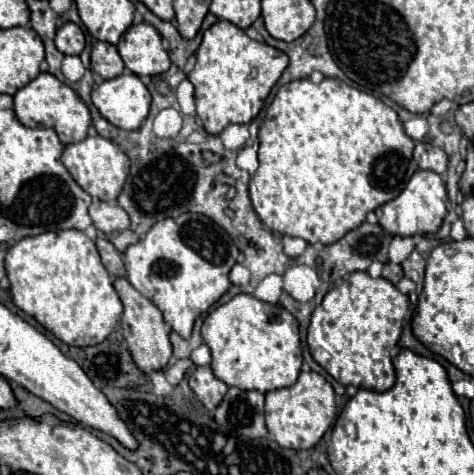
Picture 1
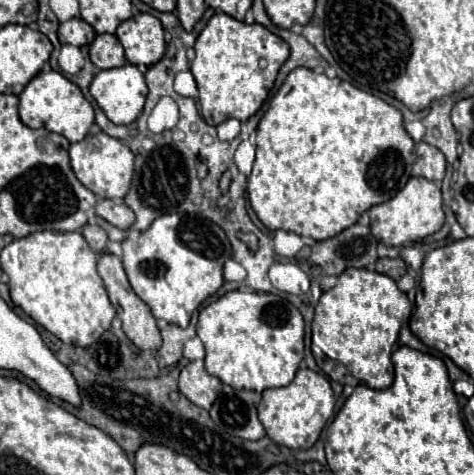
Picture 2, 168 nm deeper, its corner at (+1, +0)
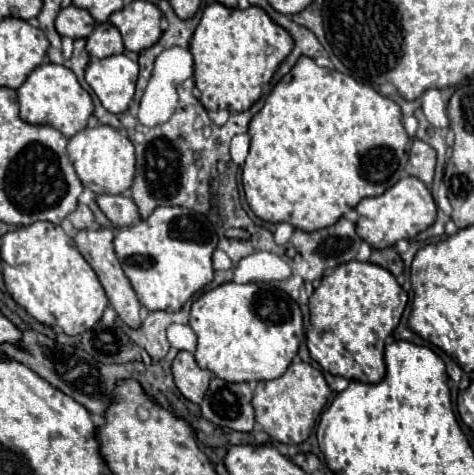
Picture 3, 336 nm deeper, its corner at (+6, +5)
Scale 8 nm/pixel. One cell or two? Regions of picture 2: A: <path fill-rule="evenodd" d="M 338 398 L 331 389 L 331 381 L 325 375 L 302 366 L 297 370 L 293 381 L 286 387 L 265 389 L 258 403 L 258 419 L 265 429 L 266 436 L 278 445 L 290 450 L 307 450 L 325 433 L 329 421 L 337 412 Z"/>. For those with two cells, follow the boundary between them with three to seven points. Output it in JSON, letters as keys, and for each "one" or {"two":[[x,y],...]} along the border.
{"A":"one"}

